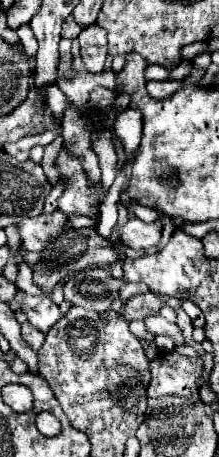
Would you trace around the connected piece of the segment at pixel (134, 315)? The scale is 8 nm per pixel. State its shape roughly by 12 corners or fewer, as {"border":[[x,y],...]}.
{"border":[[149,291],[121,307],[127,321],[143,321],[157,315],[165,303]]}

